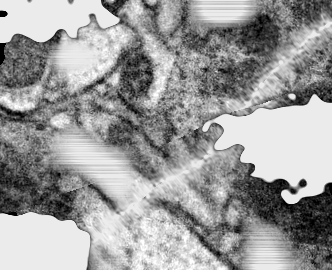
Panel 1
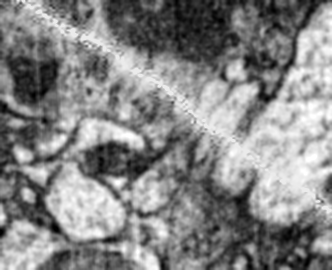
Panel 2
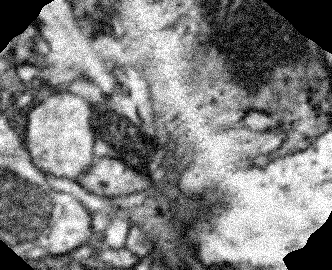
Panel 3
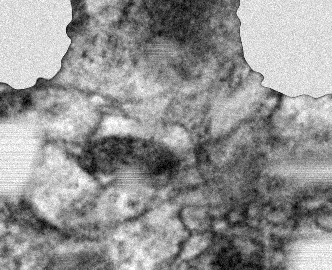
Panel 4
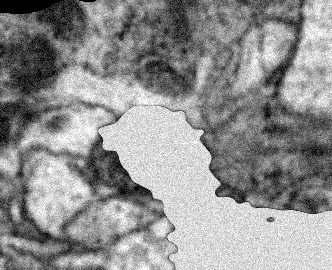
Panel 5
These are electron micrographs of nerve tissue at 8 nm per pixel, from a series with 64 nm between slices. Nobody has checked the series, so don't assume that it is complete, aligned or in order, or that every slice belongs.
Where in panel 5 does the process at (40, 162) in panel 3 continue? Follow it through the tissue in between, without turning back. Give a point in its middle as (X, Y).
(56, 191)

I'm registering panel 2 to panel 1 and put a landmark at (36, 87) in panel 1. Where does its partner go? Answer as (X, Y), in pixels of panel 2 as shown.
(133, 256)

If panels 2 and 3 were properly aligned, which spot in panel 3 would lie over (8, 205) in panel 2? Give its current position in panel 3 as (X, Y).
(5, 94)

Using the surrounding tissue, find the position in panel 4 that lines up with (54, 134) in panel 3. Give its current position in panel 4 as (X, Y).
(63, 199)

